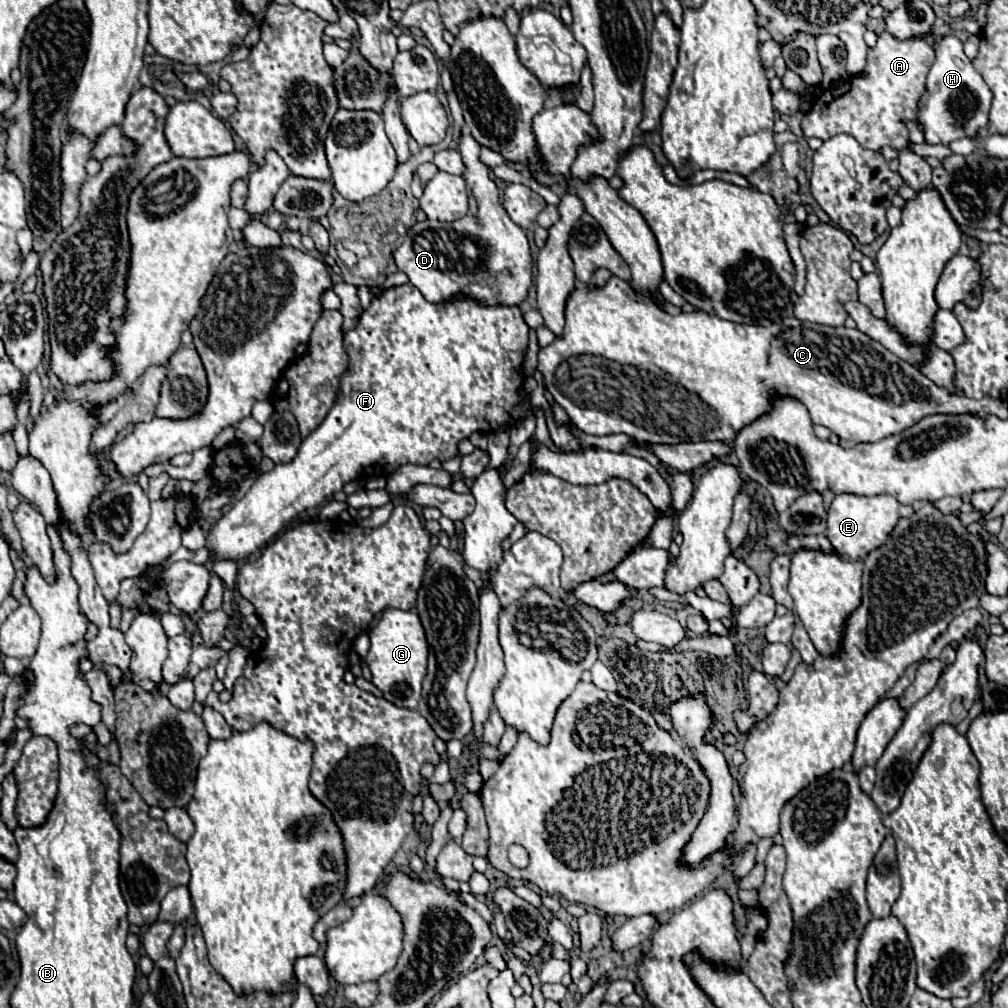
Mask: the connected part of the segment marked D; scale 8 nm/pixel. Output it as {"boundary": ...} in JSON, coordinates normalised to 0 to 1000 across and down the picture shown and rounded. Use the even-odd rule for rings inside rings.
{"boundary":[[[457,134],[455,138],[455,152],[461,164],[459,170],[459,178],[463,182],[463,191],[469,193],[469,201],[467,203],[475,203],[477,209],[473,205],[465,207],[467,213],[459,215],[455,219],[449,221],[436,221],[436,219],[420,219],[420,221],[412,221],[406,231],[402,233],[400,241],[396,243],[396,247],[390,249],[390,257],[396,269],[400,269],[406,275],[406,281],[410,285],[414,285],[418,289],[418,293],[428,299],[428,301],[436,301],[436,299],[443,299],[447,295],[469,295],[471,299],[479,301],[479,303],[517,303],[523,295],[523,287],[527,283],[527,251],[525,251],[525,241],[523,241],[523,233],[519,231],[519,227],[515,223],[509,221],[509,217],[503,213],[501,205],[495,199],[495,188],[491,184],[491,180],[485,178],[487,166],[483,166],[481,162],[477,162],[475,152],[477,152],[477,144],[467,136],[467,134]]]}

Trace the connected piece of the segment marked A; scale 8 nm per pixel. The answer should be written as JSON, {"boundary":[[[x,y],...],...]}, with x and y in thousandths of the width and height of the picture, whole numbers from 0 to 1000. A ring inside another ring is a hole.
{"boundary":[[[880,31],[872,33],[870,45],[862,49],[856,72],[846,74],[836,84],[836,92],[826,92],[824,96],[814,94],[813,98],[816,104],[809,100],[797,114],[795,128],[799,136],[820,140],[830,132],[844,132],[852,144],[864,150],[874,150],[876,146],[886,146],[890,150],[900,148],[902,128],[898,122],[906,120],[914,128],[914,122],[910,120],[910,96],[918,92],[918,72],[922,72],[922,64],[926,64],[928,41],[930,37],[926,33],[898,41],[890,41],[890,37]]]}

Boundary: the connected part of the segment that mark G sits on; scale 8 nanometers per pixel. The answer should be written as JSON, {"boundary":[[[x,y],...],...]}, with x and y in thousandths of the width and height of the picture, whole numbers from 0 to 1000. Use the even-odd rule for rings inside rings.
{"boundary":[[[384,602],[378,608],[378,614],[374,616],[374,620],[368,624],[366,634],[368,634],[368,644],[362,656],[368,664],[370,680],[378,684],[380,691],[386,697],[394,701],[414,703],[414,697],[418,693],[418,678],[424,668],[424,650],[426,650],[426,640],[422,636],[422,624],[414,608]]]}

